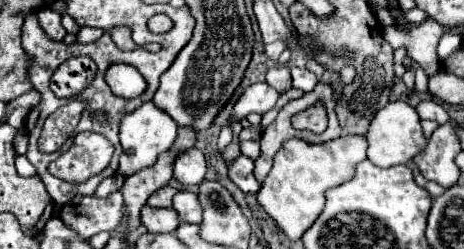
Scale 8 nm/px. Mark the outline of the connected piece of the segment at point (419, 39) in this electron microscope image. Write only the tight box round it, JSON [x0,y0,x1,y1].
[383,17,443,76]

